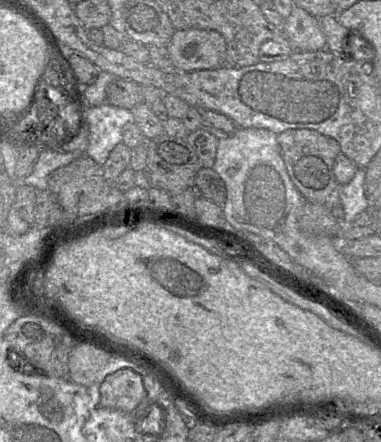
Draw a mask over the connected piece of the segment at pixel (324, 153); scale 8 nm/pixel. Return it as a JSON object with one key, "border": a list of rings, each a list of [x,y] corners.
{"border":[[[290,129],[277,134],[277,142],[290,180],[307,202],[324,205],[339,184],[334,175],[334,163],[341,153],[339,143],[320,132]]]}

